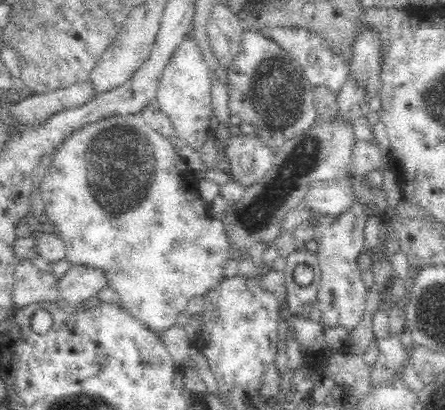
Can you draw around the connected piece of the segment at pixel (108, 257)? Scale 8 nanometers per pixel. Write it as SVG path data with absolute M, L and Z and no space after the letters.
M141 115L108 117L106 120L74 131L58 148L54 149L48 173L43 178L35 193L44 203L43 219L54 225L54 233L64 244L66 262L69 266L84 266L102 273L106 280L105 287L110 288L110 291L114 293L116 301L154 332L161 333L180 323L184 318L190 298L197 295L204 296L213 286L217 286L224 279L223 268L230 243L223 221L214 219L206 213L207 203L199 196L199 180L195 176L195 172L187 165L187 161L176 153L174 140L168 136L157 134L144 122Z

